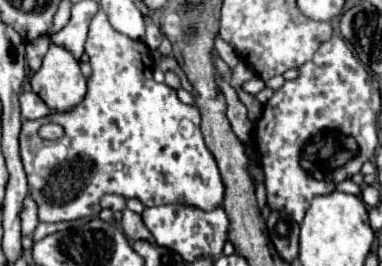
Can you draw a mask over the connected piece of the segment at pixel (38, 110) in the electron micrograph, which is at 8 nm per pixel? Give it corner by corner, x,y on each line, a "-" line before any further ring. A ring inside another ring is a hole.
34,91
20,95
20,109
22,109
24,119
40,119
52,113
50,107
46,107
46,103
42,103
38,95
34,95

